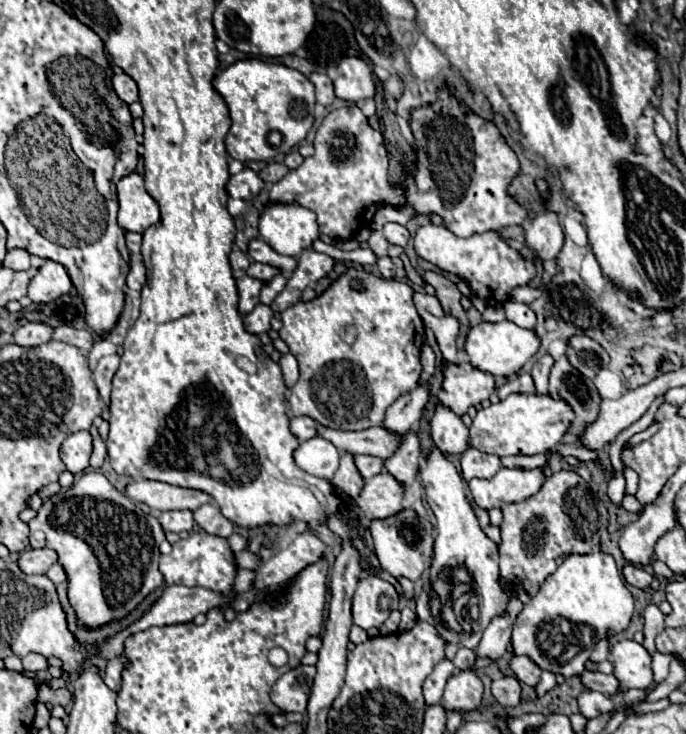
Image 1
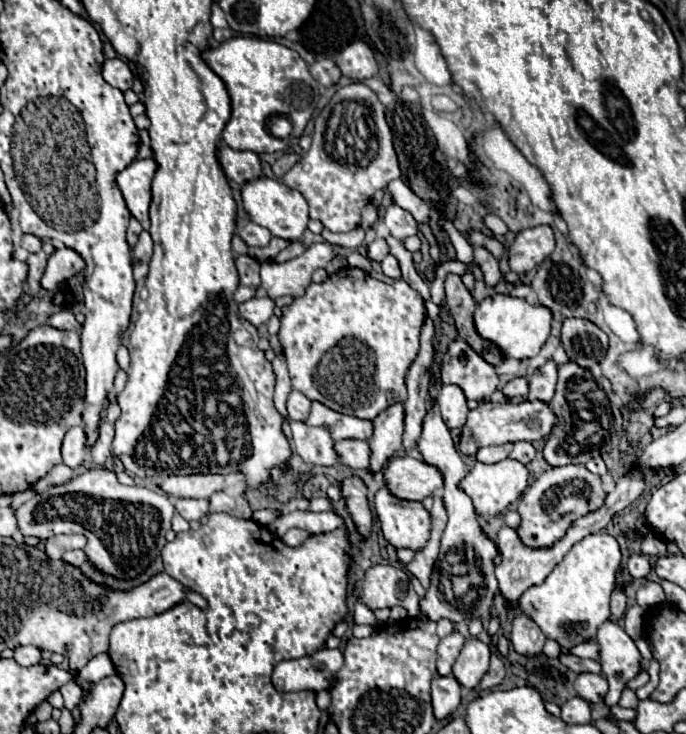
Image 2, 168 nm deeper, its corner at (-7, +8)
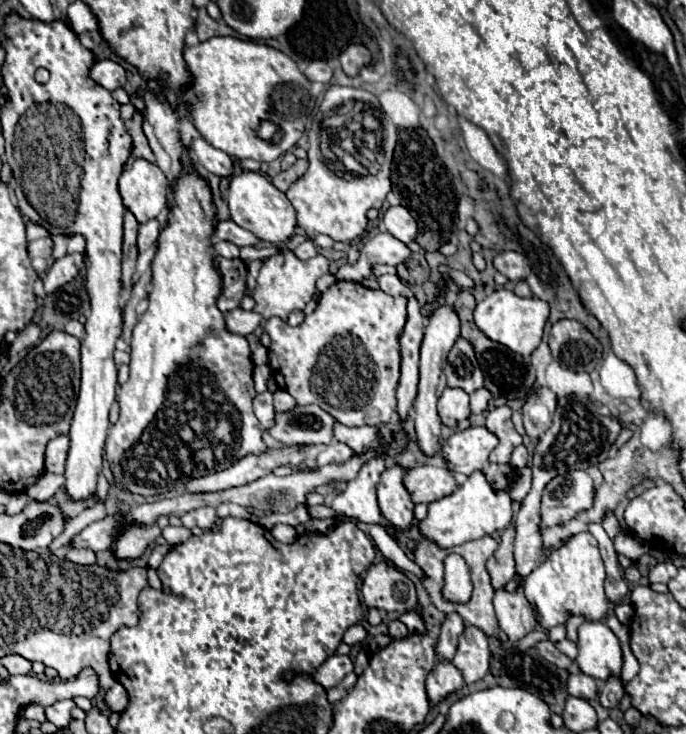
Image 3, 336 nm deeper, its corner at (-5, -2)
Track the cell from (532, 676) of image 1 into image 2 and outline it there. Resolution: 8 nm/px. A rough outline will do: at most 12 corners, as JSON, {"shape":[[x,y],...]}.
{"shape":[[525,615],[513,619],[511,643],[519,655],[543,653],[547,637]]}

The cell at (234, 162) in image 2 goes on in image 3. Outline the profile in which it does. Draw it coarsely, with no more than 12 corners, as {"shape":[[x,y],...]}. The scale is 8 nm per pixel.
{"shape":[[193,139],[189,155],[207,173],[233,173],[231,157]]}

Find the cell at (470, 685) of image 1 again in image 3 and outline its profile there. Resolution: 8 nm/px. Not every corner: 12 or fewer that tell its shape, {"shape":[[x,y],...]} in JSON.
{"shape":[[467,625],[459,637],[453,665],[465,683],[489,671],[487,635]]}

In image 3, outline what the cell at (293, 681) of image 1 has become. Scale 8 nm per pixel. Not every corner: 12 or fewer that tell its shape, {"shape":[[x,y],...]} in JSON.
{"shape":[[331,655],[315,671],[325,689],[351,671],[349,655]]}

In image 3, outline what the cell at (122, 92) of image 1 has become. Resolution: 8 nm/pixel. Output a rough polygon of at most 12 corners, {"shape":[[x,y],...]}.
{"shape":[[111,59],[95,61],[89,75],[107,91],[125,85],[125,69]]}

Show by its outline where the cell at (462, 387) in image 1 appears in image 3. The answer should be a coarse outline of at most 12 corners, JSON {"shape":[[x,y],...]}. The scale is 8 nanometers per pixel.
{"shape":[[459,337],[449,351],[449,387],[467,393],[483,387],[473,345]]}

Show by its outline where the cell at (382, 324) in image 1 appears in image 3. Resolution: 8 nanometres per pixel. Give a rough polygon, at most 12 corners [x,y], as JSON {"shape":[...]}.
{"shape":[[337,281],[269,367],[349,427],[397,411],[407,299]]}

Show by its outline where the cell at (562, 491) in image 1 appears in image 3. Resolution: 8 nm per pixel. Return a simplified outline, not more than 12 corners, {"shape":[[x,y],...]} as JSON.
{"shape":[[587,471],[557,475],[545,487],[541,527],[593,507]]}

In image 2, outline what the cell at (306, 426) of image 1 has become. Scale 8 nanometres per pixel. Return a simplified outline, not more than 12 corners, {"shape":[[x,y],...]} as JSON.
{"shape":[[291,391],[287,413],[293,421],[307,421],[311,401]]}

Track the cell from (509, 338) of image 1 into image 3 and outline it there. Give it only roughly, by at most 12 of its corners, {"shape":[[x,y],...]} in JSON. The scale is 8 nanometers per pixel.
{"shape":[[497,289],[477,327],[525,357],[541,343],[549,303]]}

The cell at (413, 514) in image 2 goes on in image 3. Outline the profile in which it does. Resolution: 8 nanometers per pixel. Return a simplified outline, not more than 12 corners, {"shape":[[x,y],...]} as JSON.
{"shape":[[391,465],[377,485],[383,517],[399,529],[415,519],[403,485],[405,467]]}

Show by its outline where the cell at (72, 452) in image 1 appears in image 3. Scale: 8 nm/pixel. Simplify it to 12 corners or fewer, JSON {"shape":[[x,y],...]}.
{"shape":[[69,437],[51,439],[45,449],[45,473],[63,475]]}

